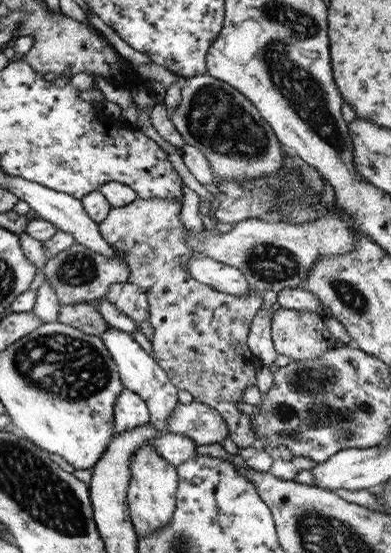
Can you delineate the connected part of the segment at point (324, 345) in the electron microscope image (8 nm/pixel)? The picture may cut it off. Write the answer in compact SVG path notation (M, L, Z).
M278 308L271 317L271 336L277 351L296 360L310 360L312 358L322 357L328 348L337 348L346 346L342 340L336 339L328 328L323 319L323 314L316 314L306 310Z

